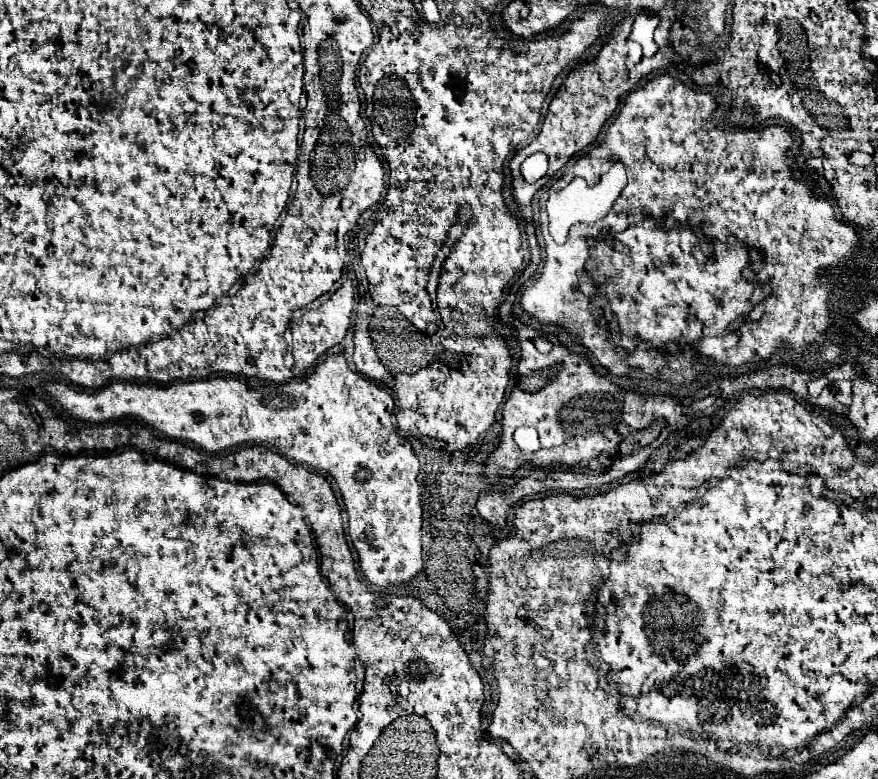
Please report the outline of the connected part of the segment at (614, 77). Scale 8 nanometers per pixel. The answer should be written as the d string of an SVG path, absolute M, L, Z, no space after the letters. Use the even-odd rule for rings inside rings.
M613 32L613 38L607 42L607 46L603 46L603 50L591 61L591 64L581 64L567 76L567 80L563 82L563 86L551 100L551 106L543 120L543 128L541 128L539 136L527 148L519 150L513 156L513 160L509 164L509 168L513 172L513 196L523 214L533 214L531 200L543 182L535 182L535 184L525 182L521 176L521 170L519 170L521 162L535 152L545 152L549 156L549 172L559 170L561 166L567 164L575 152L589 146L597 138L605 120L615 112L621 96L625 92L633 90L634 85L641 78L645 78L642 75L645 72L645 66L653 66L653 72L665 68L665 58L661 58L661 60L659 58L643 58L643 50L637 42L633 42L629 38L627 40L619 40L619 38L623 38L623 36L619 36L619 32ZM615 44L617 46L621 44L623 50L621 52L614 51L612 48L615 48Z

